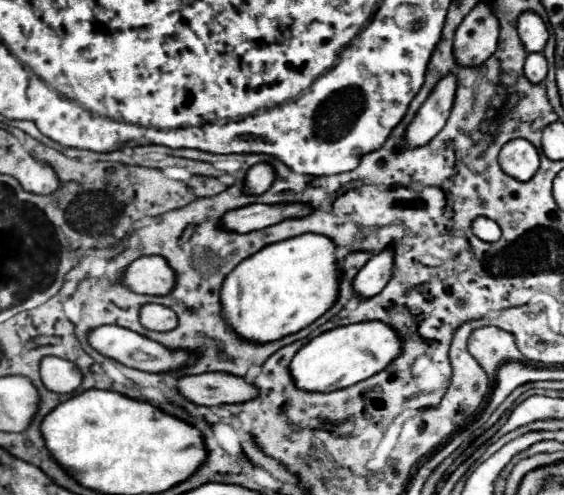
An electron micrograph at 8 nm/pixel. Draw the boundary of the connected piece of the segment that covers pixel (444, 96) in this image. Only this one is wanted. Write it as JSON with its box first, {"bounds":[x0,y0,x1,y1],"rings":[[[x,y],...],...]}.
{"bounds":[404,75,456,147],"rings":[[[446,75],[440,79],[436,89],[430,93],[430,97],[424,101],[424,105],[418,109],[416,117],[404,131],[404,145],[406,147],[422,147],[434,139],[446,125],[446,119],[450,117],[452,103],[456,93],[456,77]]]}

